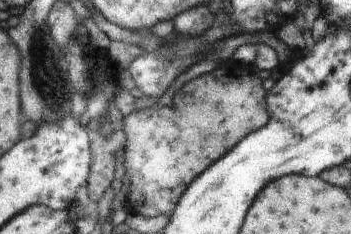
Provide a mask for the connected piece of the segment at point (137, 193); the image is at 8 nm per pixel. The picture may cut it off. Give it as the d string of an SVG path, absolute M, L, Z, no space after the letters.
M229 61L220 64L211 72L186 82L185 85L173 95L172 102L169 105L133 110L128 116L124 117L123 127L126 135L126 142L123 149L125 158L123 164L125 173L128 172L130 177L130 185L128 186L130 197L127 201L127 205L129 205L130 208L129 210L132 213L135 213L135 215L144 215L145 217L155 217L157 215L167 215L167 217L171 217L171 213L173 213L173 209L175 209L183 192L196 177L199 177L201 172L204 172L212 163L215 163L215 161L220 157L223 157L230 149L233 149L241 139L247 137L250 133L265 127L269 121L269 113L267 113L267 109L265 109L265 97L267 92L262 87L262 81L262 79L257 77L254 67L249 71L247 71L247 69L237 69L237 67L231 65L231 61Z

